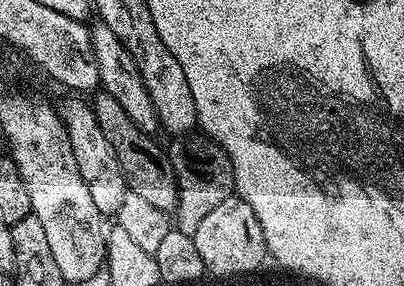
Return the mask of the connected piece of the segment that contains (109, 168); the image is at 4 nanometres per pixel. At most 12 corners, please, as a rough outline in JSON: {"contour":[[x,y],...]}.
{"contour":[[70,98],[62,119],[107,218],[124,206],[128,185],[112,142],[85,99]]}

